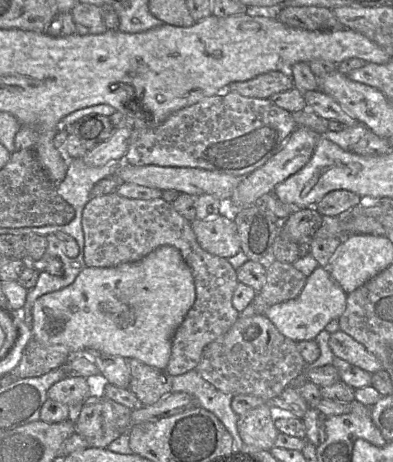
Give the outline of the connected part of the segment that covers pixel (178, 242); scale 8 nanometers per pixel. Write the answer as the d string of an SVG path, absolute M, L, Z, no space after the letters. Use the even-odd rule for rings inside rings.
M116 192L91 198L83 209L82 229L84 262L88 267L113 267L136 262L164 245L177 248L190 267L195 284L195 302L172 338L171 356L166 367L171 376L196 368L205 347L227 332L239 318L240 314L232 305L238 283L236 270L226 258L202 249L191 222L164 199L130 199Z

